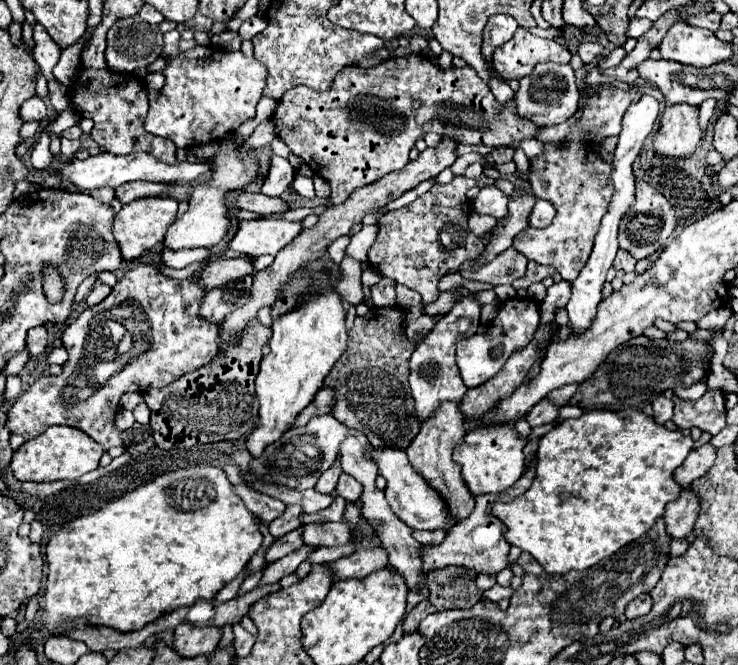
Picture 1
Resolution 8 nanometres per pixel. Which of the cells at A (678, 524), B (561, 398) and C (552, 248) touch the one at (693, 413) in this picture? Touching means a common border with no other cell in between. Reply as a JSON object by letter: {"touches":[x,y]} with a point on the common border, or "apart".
{"A":"apart","B":"apart","C":"apart"}

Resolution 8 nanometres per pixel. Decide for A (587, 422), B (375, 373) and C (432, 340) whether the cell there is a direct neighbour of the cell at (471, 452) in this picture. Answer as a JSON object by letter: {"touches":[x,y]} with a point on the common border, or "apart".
{"A":{"touches":[549,430]},"B":"apart","C":"apart"}

